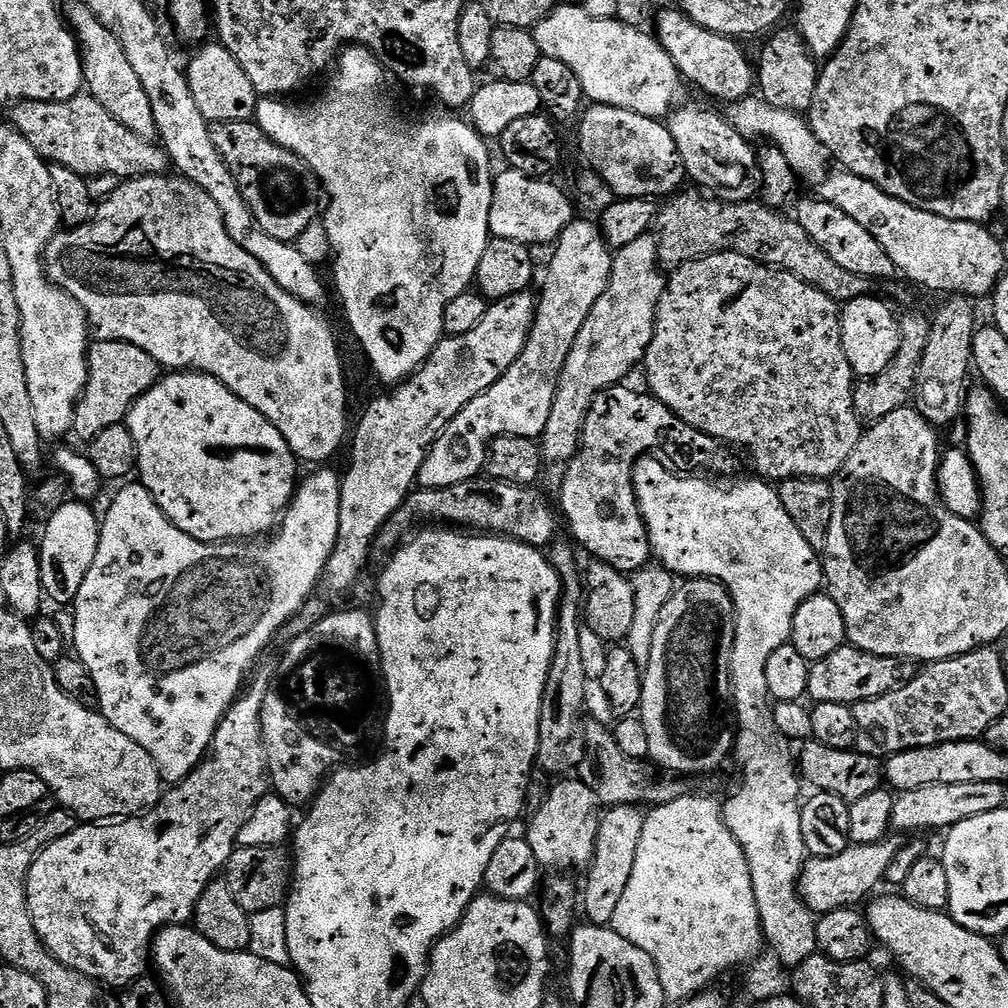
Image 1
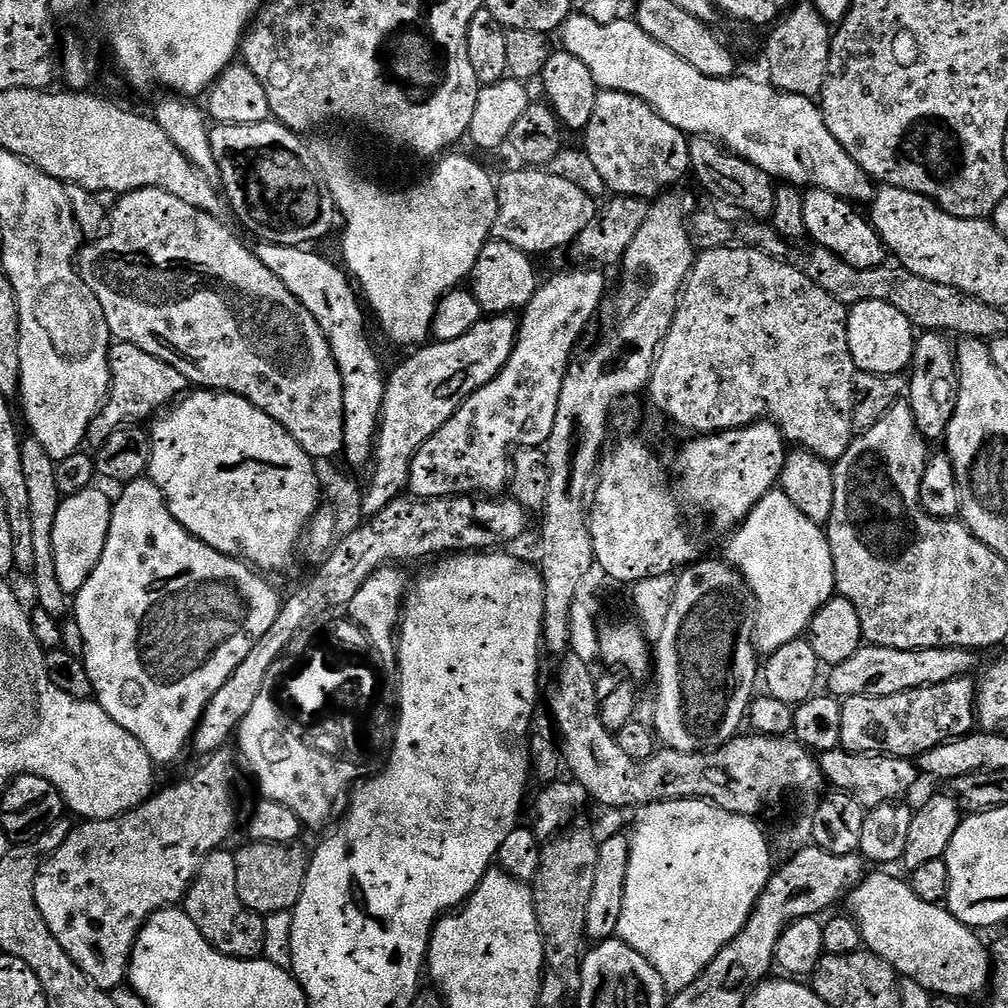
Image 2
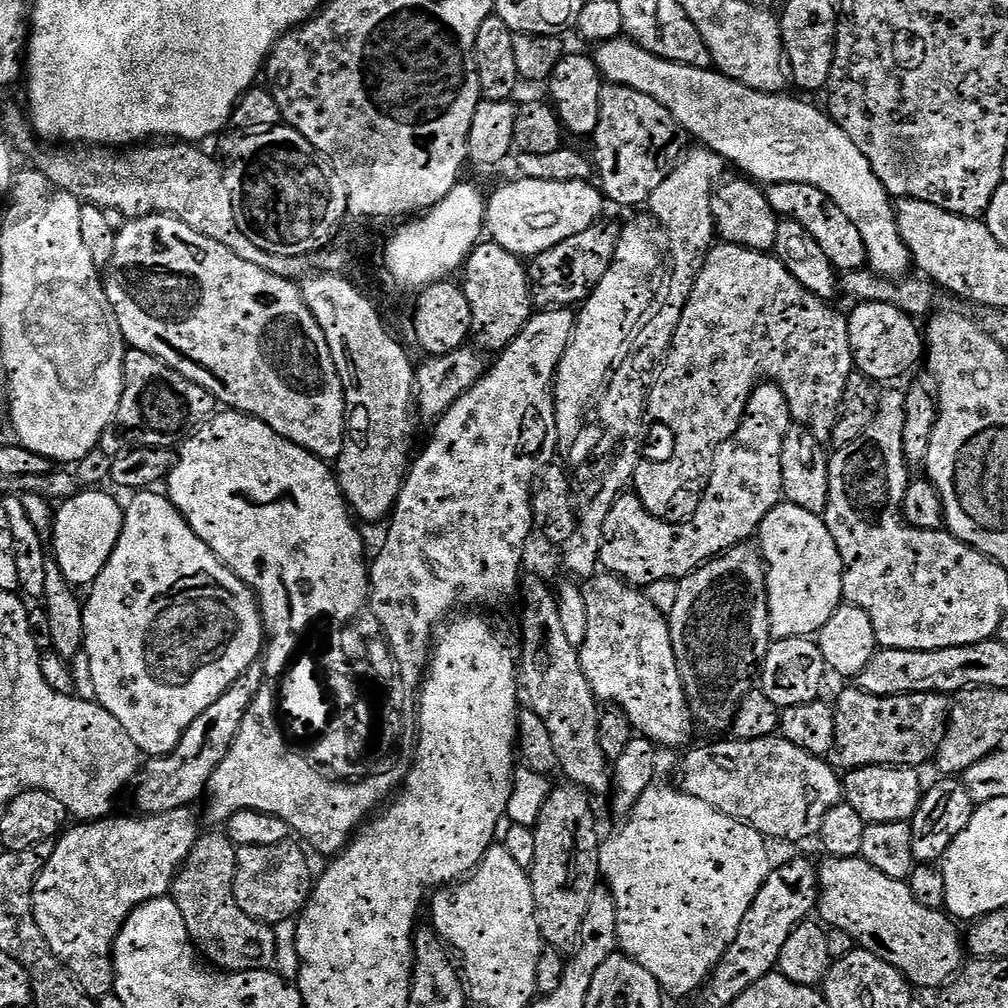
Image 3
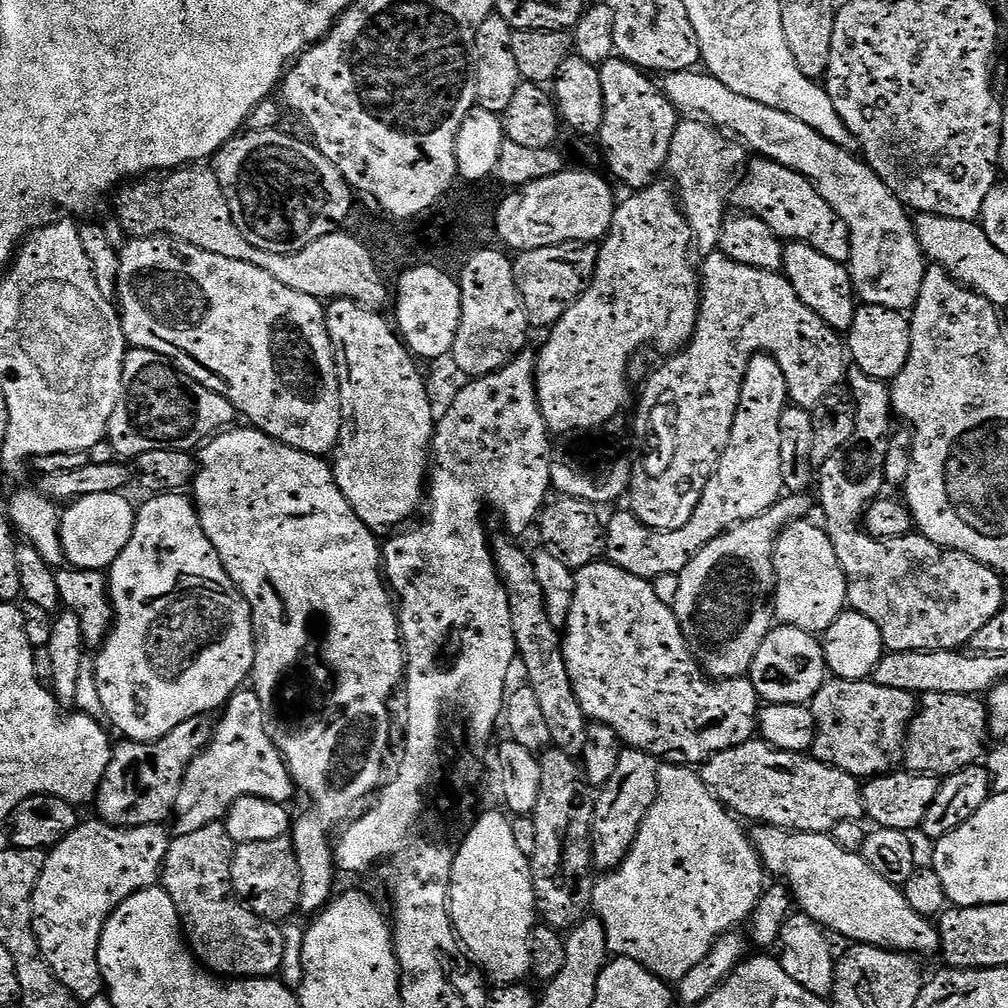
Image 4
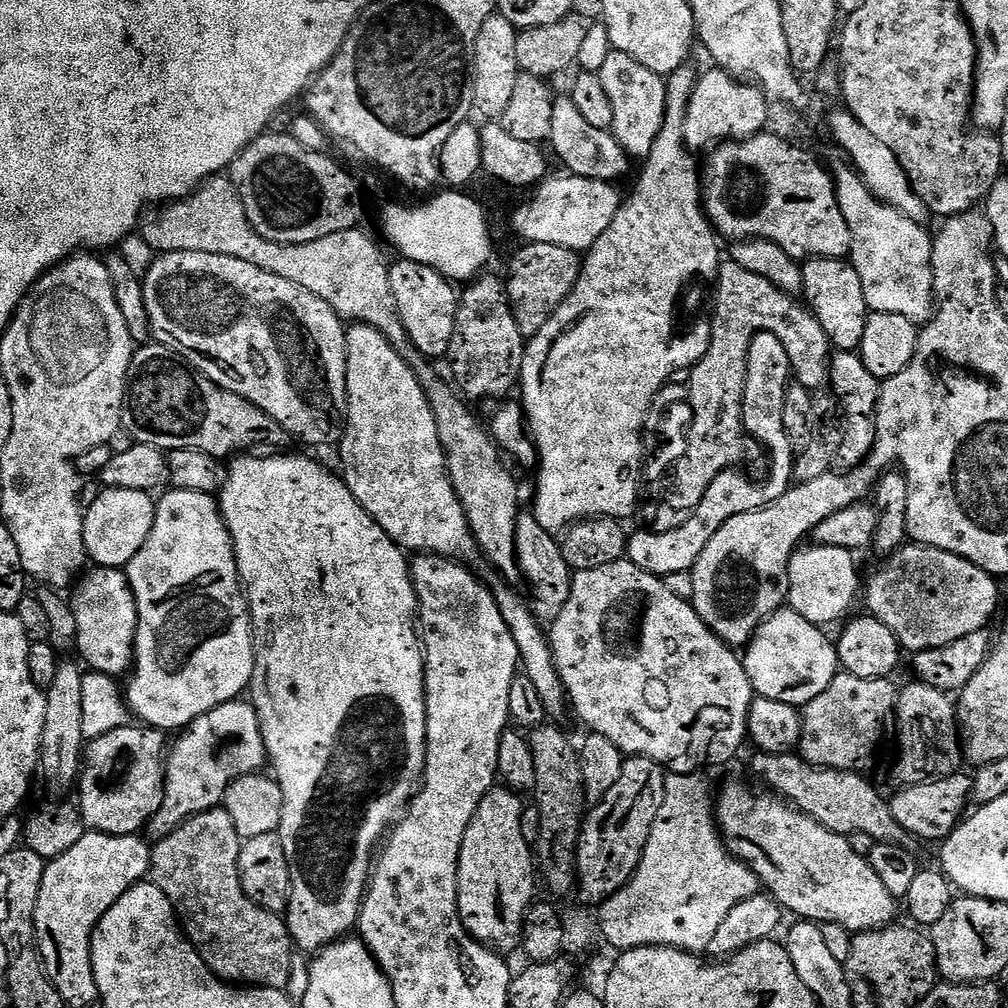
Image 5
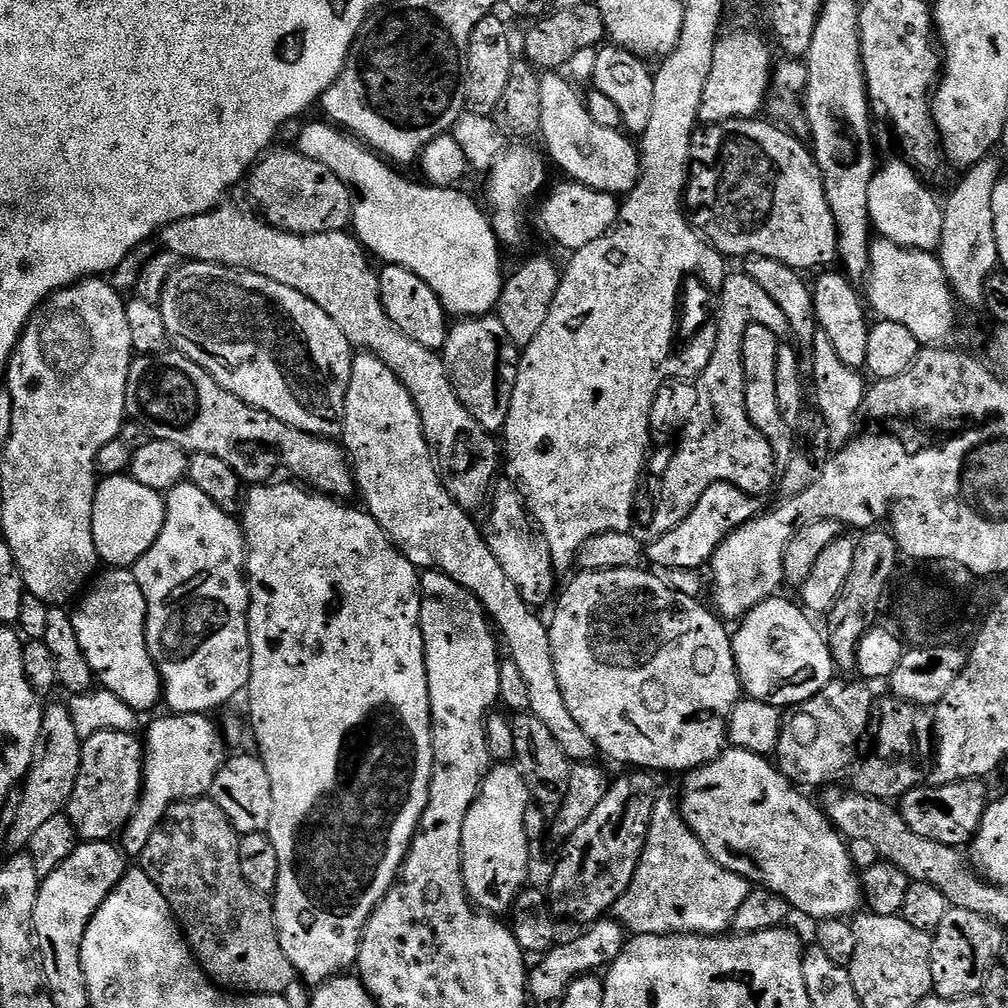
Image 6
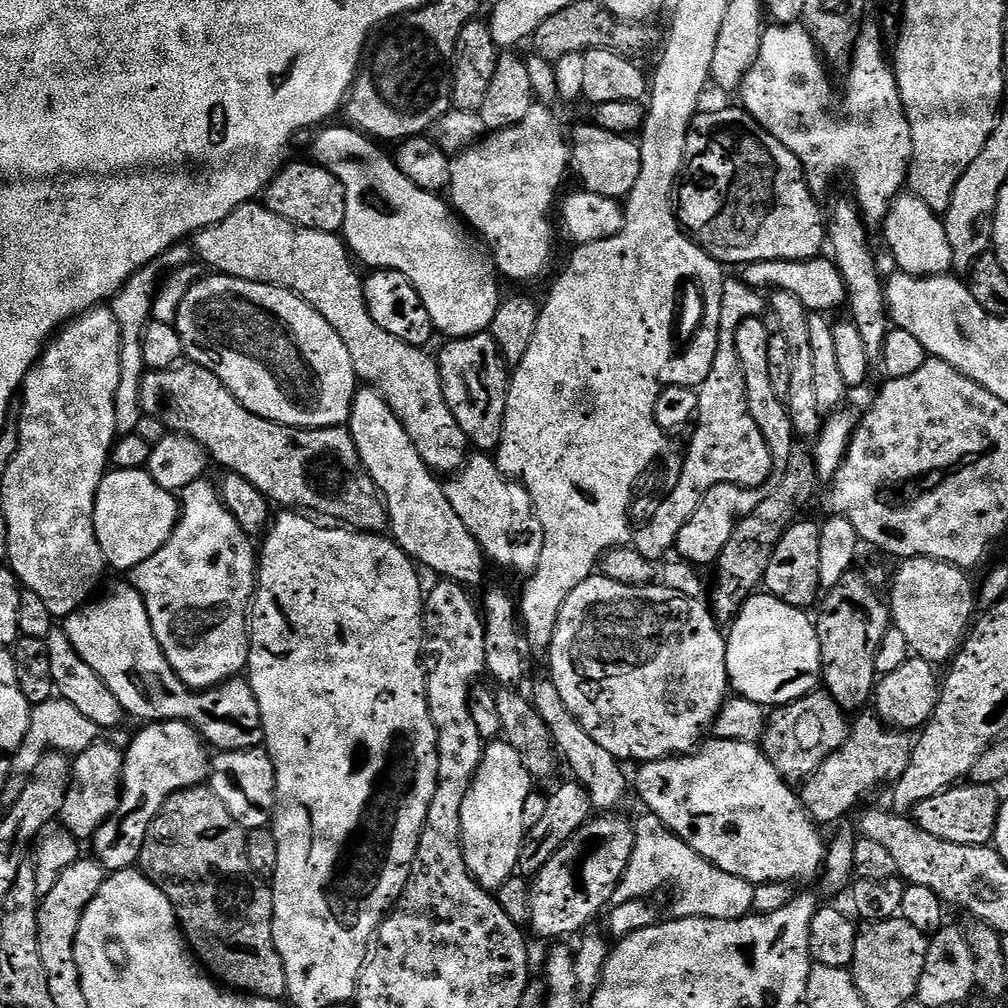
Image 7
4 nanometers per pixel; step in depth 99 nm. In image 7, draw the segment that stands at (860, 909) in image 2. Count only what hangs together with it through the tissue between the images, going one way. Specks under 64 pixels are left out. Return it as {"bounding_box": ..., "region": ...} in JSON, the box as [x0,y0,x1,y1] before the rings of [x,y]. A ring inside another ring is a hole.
{"bounding_box":[634,738,826,886],"region":[[[712,738],[701,743],[691,754],[650,760],[637,768],[640,769],[636,776],[634,772],[634,792],[644,799],[648,807],[645,809],[659,817],[698,855],[726,870],[726,874],[734,874],[754,886],[812,880],[821,875],[826,859],[826,840],[820,837],[821,829],[804,809],[797,789],[795,792],[792,789],[795,787],[774,770],[757,745]]]}

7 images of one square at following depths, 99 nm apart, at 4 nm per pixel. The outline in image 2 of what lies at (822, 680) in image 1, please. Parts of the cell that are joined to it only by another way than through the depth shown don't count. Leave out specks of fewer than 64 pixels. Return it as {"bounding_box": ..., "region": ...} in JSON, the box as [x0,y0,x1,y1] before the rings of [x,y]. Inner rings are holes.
{"bounding_box":[827,646,980,698],"region":[[[861,646],[846,662],[831,665],[827,691],[837,698],[850,696],[889,696],[906,690],[934,686],[959,676],[975,673],[980,660],[971,648],[923,648],[894,650],[882,646]]]}

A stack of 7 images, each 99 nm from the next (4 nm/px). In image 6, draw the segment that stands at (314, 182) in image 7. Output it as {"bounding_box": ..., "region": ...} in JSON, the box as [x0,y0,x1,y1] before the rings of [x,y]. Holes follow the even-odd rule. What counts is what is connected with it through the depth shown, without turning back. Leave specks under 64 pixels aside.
{"bounding_box":[247,146,353,236],"region":[[[276,146],[264,153],[252,165],[247,177],[248,192],[252,195],[251,203],[257,213],[267,223],[273,224],[284,232],[294,232],[298,236],[313,236],[327,232],[343,232],[353,223],[352,192],[334,171],[328,170],[321,162],[306,158],[292,146]]]}

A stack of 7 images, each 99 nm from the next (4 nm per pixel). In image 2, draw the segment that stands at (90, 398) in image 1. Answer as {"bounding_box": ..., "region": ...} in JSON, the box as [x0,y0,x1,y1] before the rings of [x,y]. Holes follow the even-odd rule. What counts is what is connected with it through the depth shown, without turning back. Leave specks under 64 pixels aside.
{"bounding_box":[87,342,190,449],"region":[[[116,342],[109,347],[108,365],[112,371],[112,386],[108,389],[108,399],[88,427],[87,443],[92,444],[93,449],[100,448],[108,433],[116,431],[118,426],[132,422],[128,420],[144,420],[152,415],[155,417],[161,410],[167,409],[190,384],[185,376],[174,370],[174,366],[154,358],[154,354],[146,354],[146,350],[138,350],[138,346],[127,342]]]}

